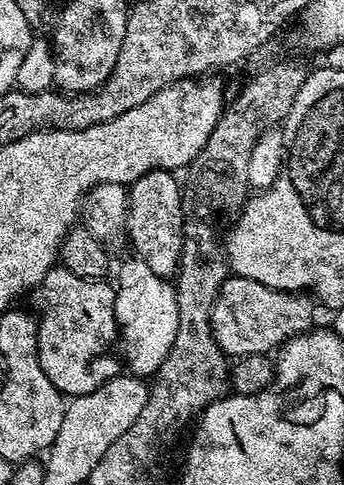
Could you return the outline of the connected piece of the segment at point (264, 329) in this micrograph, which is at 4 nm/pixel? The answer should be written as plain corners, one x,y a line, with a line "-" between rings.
231,274
224,285
220,285
212,305
210,328
214,340
228,357
269,356
283,345
305,336
315,326
314,307
315,300
305,293
277,291
268,285
260,285
260,281
248,281
248,277

